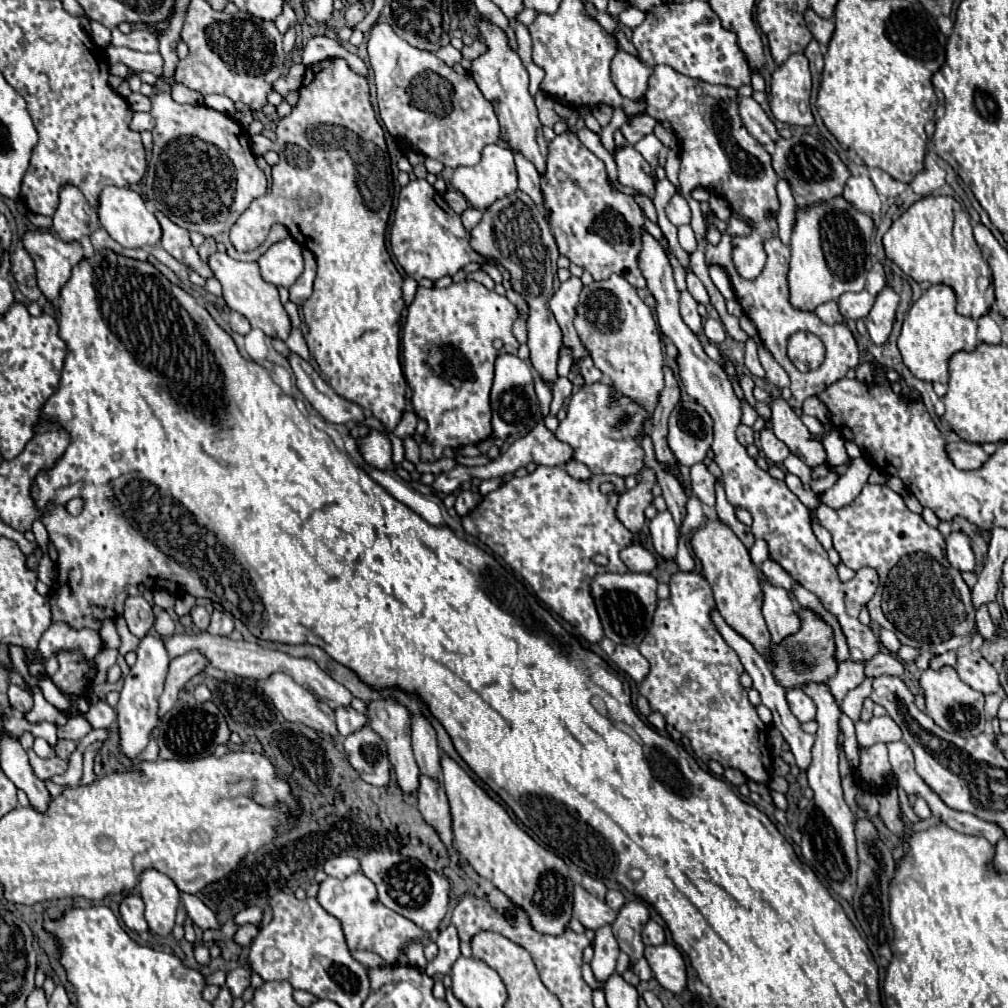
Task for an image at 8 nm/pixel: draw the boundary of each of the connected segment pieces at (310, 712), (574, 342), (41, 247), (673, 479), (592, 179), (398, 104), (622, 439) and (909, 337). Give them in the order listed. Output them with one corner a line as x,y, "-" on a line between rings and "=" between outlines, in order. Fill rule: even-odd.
273,673
269,675
263,683
257,681
257,685
261,685
263,693
275,703
275,707
281,711
281,715
287,721
295,721
295,723
305,723
307,727
315,729
315,731
323,731
331,737
337,737
337,727
335,727
335,713
333,709
329,709
329,705
325,705
323,701
317,701
305,687
297,685
289,675
285,673
=
571,277
565,283
561,283
561,287
555,291
555,295
549,301
549,307
563,331
563,347
571,349
573,355
573,363
583,361
583,357
589,355
589,351
585,349
585,345
579,341
577,331
573,327
573,319
575,319
575,309
579,305
579,293
583,289
583,283
579,277
=
29,231
23,237
25,249
31,253
37,269
37,283
43,295
55,303
61,287
69,281
71,271
83,261
83,247
79,243
65,243
51,231
=
641,435
639,437
639,447
643,449
643,463
645,467
653,469
655,473
655,479
659,483
659,487
663,489
663,497
667,501
667,509
671,511
673,519
677,525
681,525
683,517
685,517
685,501
687,501
687,495
677,479
677,475
673,473
671,467
665,467
663,463
657,461
655,457
655,449
653,449
653,441
649,435
=
573,131
561,133
549,143
547,173
541,177
541,189
545,193
545,207
553,213
553,221
549,221
549,225
553,229
561,255
565,255
571,263
589,271
595,281
605,281
613,273
617,273
623,279
627,279
633,287
645,287
645,279
637,269
637,253
641,251
641,241
637,241
637,237
641,237
641,229
645,229
641,209
633,197
615,191
607,183
607,171
603,161
597,155
593,155
577,139
=
377,23
371,29
369,61
373,69
373,81
377,87
379,117
389,135
399,137
397,141
407,149
423,153
425,157
437,159
445,167
455,169
461,165
477,165
483,147
489,143
499,143
499,121
493,111
493,105
483,97
475,79
469,73
459,75
431,51
423,51
409,45
387,23
=
599,381
589,387
581,387
567,407
565,421
559,423
555,437
573,449
573,459
581,461
591,469
591,473
605,473
605,475
619,475
631,477
639,475
643,469
641,465
641,449
637,449
637,433
643,433
641,421
645,421
645,411
641,405
633,405
629,397
621,397
621,393
609,393
609,383
-
609,397
617,397
617,405
609,401
=
931,285
919,301
913,303
909,309
901,335
897,339
903,363
911,369
911,373
923,381
939,381
947,383
949,381
949,371
947,363
953,353
957,351
975,351
979,345
977,339
977,323
971,317
963,317
955,311
957,299
955,291
949,285

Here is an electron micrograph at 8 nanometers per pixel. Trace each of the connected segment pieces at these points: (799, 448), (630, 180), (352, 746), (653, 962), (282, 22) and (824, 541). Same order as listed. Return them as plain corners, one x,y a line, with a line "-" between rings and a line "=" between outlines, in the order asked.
785,399
771,401
771,431
777,439
781,439
793,455
805,461
809,467
817,467
825,463
825,449
819,439
811,439
803,421
795,415
=
625,145
625,147
617,147
613,157
617,163
619,183
625,187
635,187
651,199
655,195
655,185
651,177
651,167
643,159
643,155
635,151
631,145
=
369,725
357,733
351,733
343,745
349,763
365,783
375,787
389,785
391,765
387,759
387,749
383,739
373,729
369,729
=
663,943
663,945
647,945
643,957
647,959
655,979
669,991
681,993
685,989
687,973
685,973
685,961
675,945
=
285,3
285,5
283,5
283,13
275,19
275,25
277,25
277,29
279,29
281,33
285,33
287,27
293,25
293,23
295,23
295,11
=
817,519
813,521
813,531
815,531
815,535
817,535
817,539
819,539
819,543
829,551
829,549
833,549
833,543
831,543
831,533
827,531
827,529
821,529
821,525
817,525

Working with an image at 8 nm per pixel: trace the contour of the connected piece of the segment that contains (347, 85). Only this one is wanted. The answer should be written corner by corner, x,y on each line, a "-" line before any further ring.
325,59
321,63
311,65
305,75
303,75
303,83
299,89
299,105
291,111
291,115
287,115
285,119
279,121
277,125
277,143
275,143
275,151
279,153
279,163
273,167
273,185
271,185
271,195
267,197
259,197
257,201
253,201
249,205
249,209
237,219
237,223
231,229
231,243
237,251
253,251
257,249
273,223
281,223
289,229
289,235
305,249
309,249
315,259
317,259
317,277
313,283
313,295
303,303
303,317
305,323
309,327
309,333
305,335
305,341
309,345
309,351
313,353
323,377
329,381
329,385
335,389
337,395
357,403
359,407
363,407
365,411
371,411
371,415
375,419
379,419
385,425
385,431
391,433
397,423
403,417
405,411
405,393
407,393
407,383
403,377
403,369
401,369
401,361
399,361
399,331
401,331
401,313
405,307
403,301
403,293
401,293
401,285
403,279
399,275
399,271
395,269
387,247
385,247
385,229
387,229
387,221
389,221
389,211
391,211
391,203
393,203
393,175
391,175
391,161
387,155
387,145
385,145
385,135
383,135
383,127
379,125
379,121
375,119
375,111
371,107
369,101
369,83
363,75
355,73
345,59

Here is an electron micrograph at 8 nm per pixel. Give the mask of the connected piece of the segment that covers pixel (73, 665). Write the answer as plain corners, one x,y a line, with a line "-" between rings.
57,653
59,657
59,671
51,677
53,683
71,699
71,695
83,695
85,691
85,673
89,671
89,663
77,661
73,653

